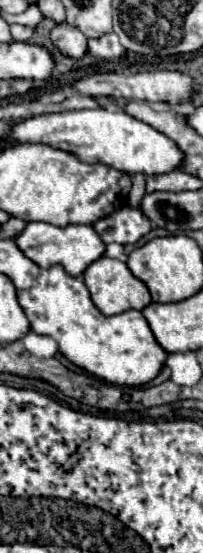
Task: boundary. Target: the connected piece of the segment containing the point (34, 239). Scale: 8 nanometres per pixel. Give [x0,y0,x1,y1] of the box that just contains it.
[16,221,104,277]

